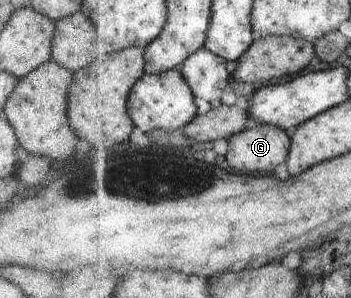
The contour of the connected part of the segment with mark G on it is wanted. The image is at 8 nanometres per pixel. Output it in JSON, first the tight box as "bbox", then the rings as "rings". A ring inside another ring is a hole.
{"bbox":[225,120,292,174],"rings":[[[252,120],[246,130],[228,138],[228,151],[225,155],[227,164],[238,173],[272,174],[282,162],[288,161],[292,137],[284,129],[272,125],[258,125]]]}

